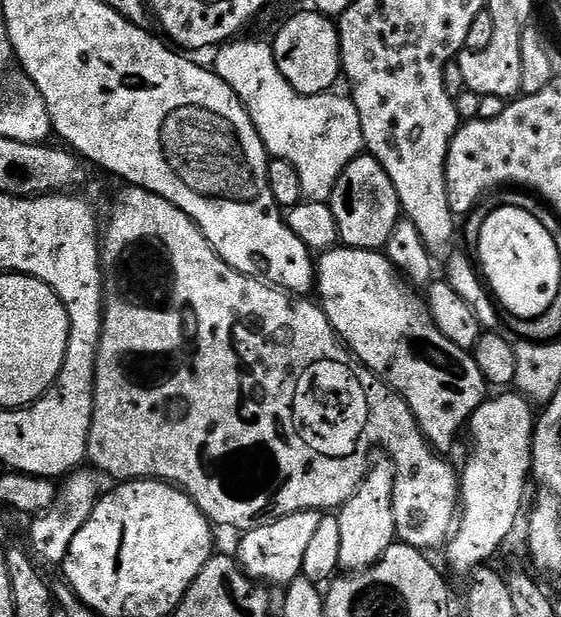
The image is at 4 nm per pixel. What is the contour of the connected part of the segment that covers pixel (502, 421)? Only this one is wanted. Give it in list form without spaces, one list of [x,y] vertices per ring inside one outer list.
[[[512,390],[494,396],[477,406],[466,425],[467,431],[472,431],[472,453],[464,464],[464,472],[462,468],[459,473],[458,523],[446,544],[449,566],[464,578],[485,567],[507,542],[516,523],[521,523],[528,480],[530,484],[532,433],[536,431],[533,405]]]

